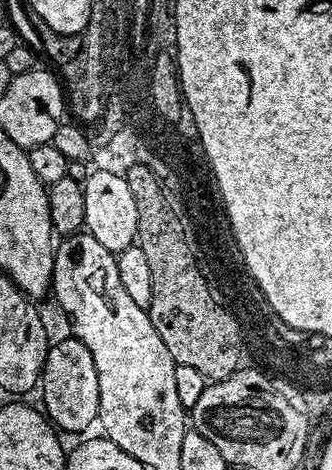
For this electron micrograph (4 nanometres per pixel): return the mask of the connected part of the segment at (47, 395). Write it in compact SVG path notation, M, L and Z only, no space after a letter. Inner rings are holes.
M74 336L66 337L48 345L41 379L41 406L52 426L60 431L68 430L71 434L82 435L87 432L82 430L96 425L99 416L97 368L93 365L93 356L89 356L89 348L85 348L85 344L81 344L81 340Z

